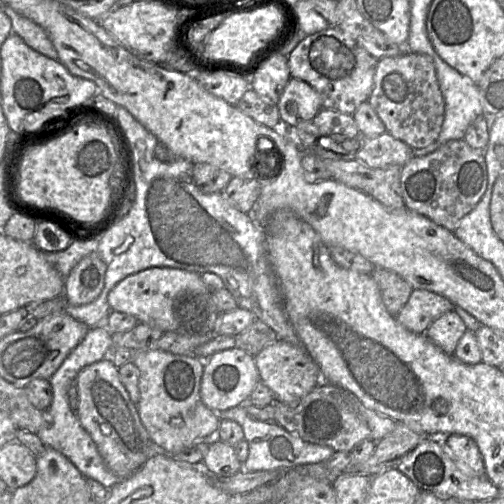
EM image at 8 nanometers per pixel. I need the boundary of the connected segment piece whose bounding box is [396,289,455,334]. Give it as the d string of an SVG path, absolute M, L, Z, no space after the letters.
M413 289L396 318L409 331L425 334L433 321L450 311L455 311L455 305L444 296L424 289Z

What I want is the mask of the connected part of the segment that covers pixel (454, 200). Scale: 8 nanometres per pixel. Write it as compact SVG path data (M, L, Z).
M464 139L450 140L430 154L412 157L401 170L401 189L405 207L452 232L455 231L460 220L481 201L487 185L488 173L484 151L472 148Z

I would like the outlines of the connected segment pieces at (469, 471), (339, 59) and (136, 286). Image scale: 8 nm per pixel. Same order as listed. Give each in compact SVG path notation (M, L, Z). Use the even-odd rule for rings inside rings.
M452 434L443 441L456 462L467 476L485 476L484 462L476 442L469 436Z
M335 26L307 35L288 56L291 77L311 85L319 94L323 108L348 115L353 115L360 104L368 101L377 62L378 59Z
M152 267L127 276L108 294L111 311L133 315L163 332L200 335L215 333L220 315L212 290L201 279L201 274L177 268Z

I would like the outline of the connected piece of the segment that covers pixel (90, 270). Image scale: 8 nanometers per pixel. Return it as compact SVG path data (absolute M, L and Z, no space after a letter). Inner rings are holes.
M97 251L84 257L64 281L63 296L73 306L95 301L104 287L107 266Z

